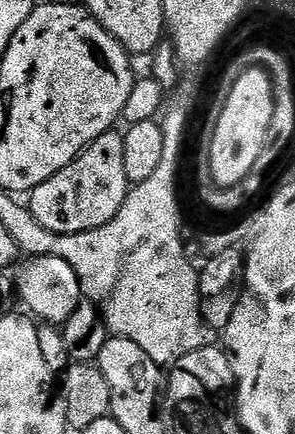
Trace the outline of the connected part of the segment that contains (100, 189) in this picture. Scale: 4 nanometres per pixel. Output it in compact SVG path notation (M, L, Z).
M121 130L106 131L95 143L88 144L71 163L64 165L64 169L60 169L60 173L48 177L48 181L44 181L44 185L29 192L30 211L44 229L51 230L56 234L84 233L86 230L100 229L100 225L108 225L108 221L112 221L112 217L116 217L116 213L120 213L120 205L124 205L126 195L132 186L124 173L124 141L122 137Z

